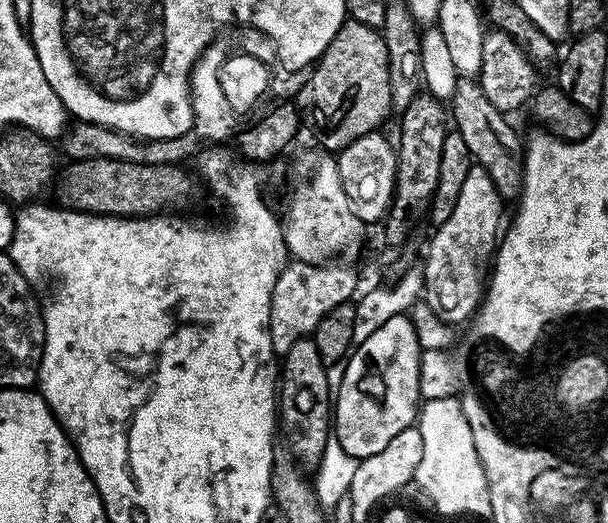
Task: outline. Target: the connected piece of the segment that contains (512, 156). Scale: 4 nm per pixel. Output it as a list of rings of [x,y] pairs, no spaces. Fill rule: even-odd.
[[[457,77],[454,96],[450,100],[450,118],[454,129],[460,133],[462,140],[466,140],[466,148],[470,148],[475,165],[482,167],[490,180],[494,180],[494,188],[498,188],[501,198],[519,199],[524,183],[525,143],[516,135],[504,113],[486,100],[486,92],[482,92],[479,81]]]

